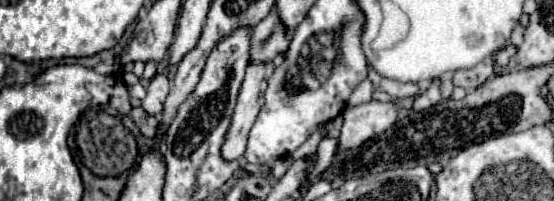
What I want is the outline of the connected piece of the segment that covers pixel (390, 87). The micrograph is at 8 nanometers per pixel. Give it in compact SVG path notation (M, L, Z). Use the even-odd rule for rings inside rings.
M368 65L368 77L374 83L374 89L382 89L388 95L396 97L396 99L406 99L406 97L414 97L420 93L420 85L418 83L402 83L402 81L392 81L386 77L380 77L380 73L376 73L370 65Z

